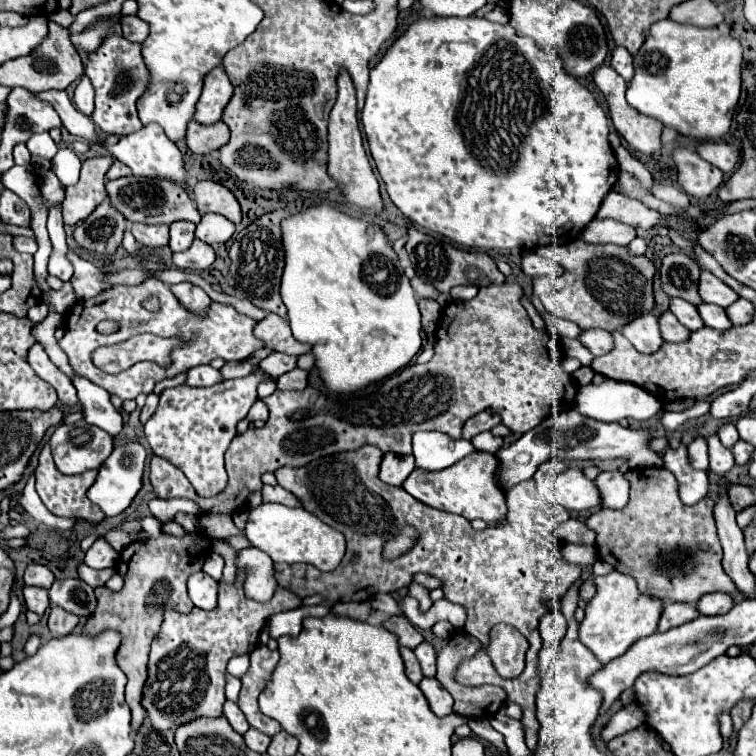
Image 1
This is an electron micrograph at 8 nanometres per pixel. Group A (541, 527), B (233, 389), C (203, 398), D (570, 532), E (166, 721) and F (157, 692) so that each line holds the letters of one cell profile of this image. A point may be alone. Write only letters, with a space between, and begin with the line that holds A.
A
B C
D
E F

